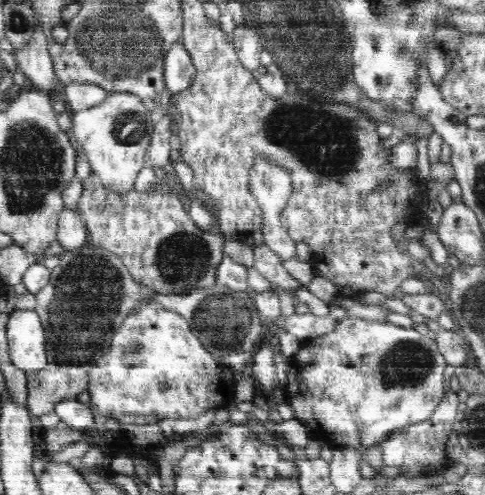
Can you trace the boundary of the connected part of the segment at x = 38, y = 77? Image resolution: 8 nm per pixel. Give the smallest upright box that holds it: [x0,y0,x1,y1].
[14,25,58,92]

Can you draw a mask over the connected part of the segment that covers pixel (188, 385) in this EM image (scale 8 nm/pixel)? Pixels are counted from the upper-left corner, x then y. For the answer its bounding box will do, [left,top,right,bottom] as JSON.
[87,301,237,418]

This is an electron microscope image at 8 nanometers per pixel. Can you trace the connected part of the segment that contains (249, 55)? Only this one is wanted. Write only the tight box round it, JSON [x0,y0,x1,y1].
[233,25,262,72]

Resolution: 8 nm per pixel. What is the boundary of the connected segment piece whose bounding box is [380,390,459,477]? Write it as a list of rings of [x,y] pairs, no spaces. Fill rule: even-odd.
[[[450,390],[444,395],[428,420],[408,425],[390,434],[384,442],[380,443],[384,466],[400,467],[402,468],[400,475],[411,477],[418,475],[433,476],[442,473],[447,465],[452,462],[446,456],[445,448],[448,436],[454,430],[452,424],[456,422],[458,404],[458,395]]]

